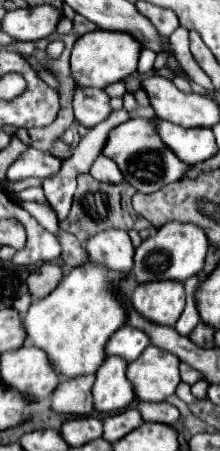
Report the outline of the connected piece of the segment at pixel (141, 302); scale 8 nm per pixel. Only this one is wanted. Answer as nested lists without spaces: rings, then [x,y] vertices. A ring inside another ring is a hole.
[[[168,280],[138,284],[130,302],[146,320],[174,326],[184,310],[184,286]]]

